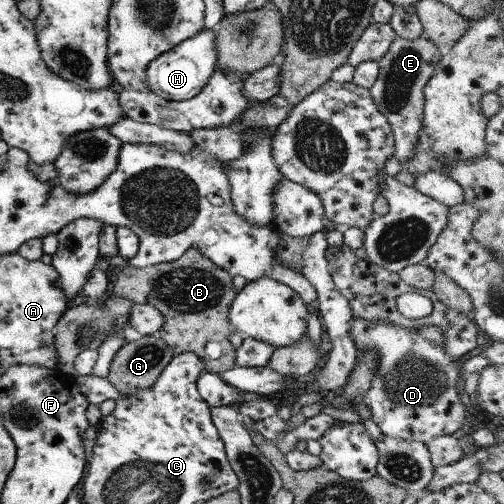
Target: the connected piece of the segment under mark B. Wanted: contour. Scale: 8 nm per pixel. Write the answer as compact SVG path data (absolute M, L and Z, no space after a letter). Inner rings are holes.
M195 247L186 250L184 256L174 262L164 262L152 267L126 266L118 274L116 282L111 287L111 293L124 296L133 303L151 304L162 314L164 325L158 335L165 344L168 344L173 356L178 356L182 352L194 352L204 362L206 371L216 374L237 367L236 350L228 340L228 336L236 332L229 320L232 302L237 294L233 286L233 278L228 275L228 272L202 256Z

